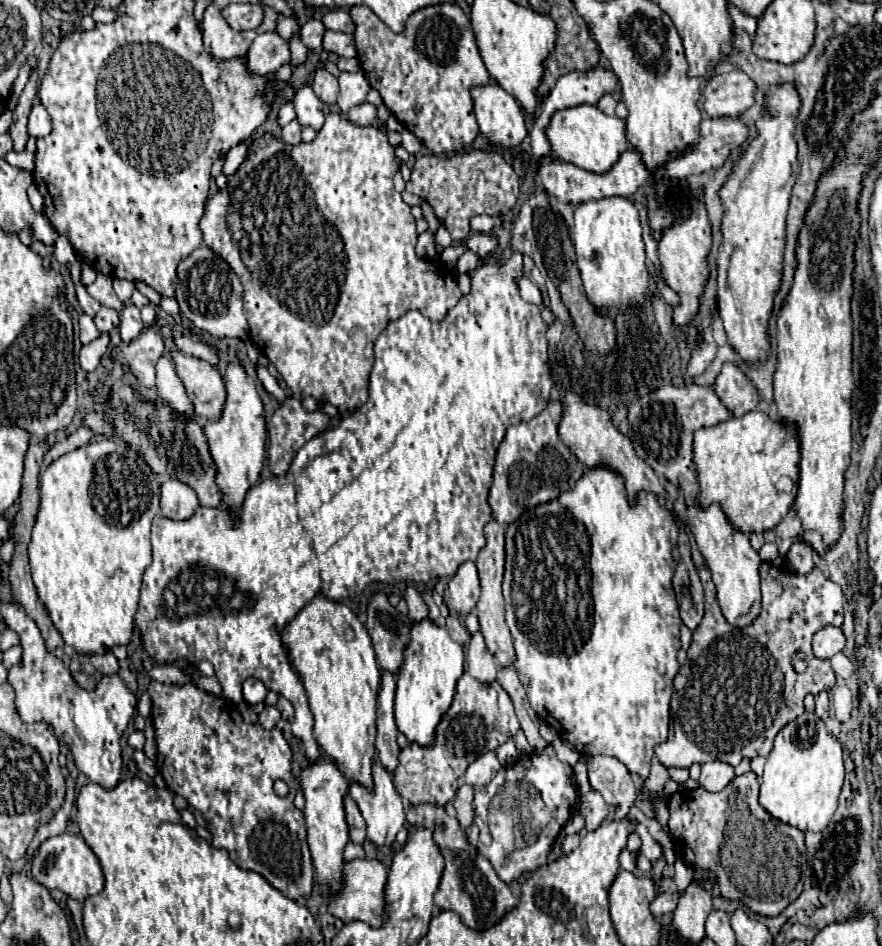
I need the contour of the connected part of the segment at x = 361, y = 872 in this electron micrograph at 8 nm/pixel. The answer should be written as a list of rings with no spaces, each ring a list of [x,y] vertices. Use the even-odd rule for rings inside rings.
[[[353,860],[345,864],[345,886],[343,890],[329,900],[329,910],[339,920],[353,922],[361,920],[371,928],[379,928],[383,924],[383,916],[387,914],[385,904],[385,882],[387,882],[387,868],[379,860]]]

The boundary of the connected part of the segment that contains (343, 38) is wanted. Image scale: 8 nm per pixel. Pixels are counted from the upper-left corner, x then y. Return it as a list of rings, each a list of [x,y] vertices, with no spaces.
[[[327,30],[325,36],[323,36],[323,50],[325,52],[335,52],[337,56],[343,56],[343,58],[355,58],[353,36],[343,34],[343,32]]]

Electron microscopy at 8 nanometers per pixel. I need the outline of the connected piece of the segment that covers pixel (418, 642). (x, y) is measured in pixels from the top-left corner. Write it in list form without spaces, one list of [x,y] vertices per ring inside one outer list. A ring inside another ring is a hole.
[[[429,618],[411,628],[411,644],[403,668],[397,674],[395,692],[395,722],[409,742],[423,748],[433,744],[437,726],[453,702],[457,680],[463,676],[463,660],[463,648],[451,640],[447,628],[433,624]]]

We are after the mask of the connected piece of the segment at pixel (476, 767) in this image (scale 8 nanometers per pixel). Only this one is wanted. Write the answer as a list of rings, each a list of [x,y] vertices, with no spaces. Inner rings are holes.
[[[487,752],[487,754],[479,756],[473,764],[469,764],[469,768],[465,772],[465,784],[471,784],[475,788],[487,786],[495,778],[495,772],[499,772],[499,768],[501,768],[501,764],[499,764],[495,752]]]

